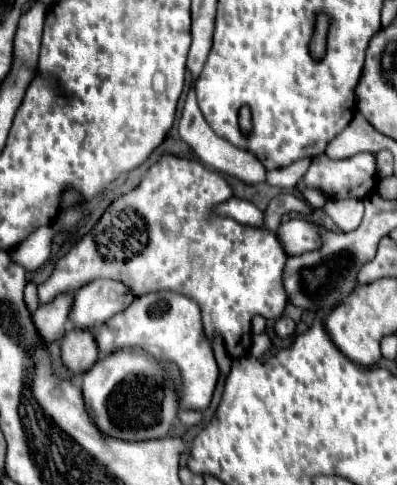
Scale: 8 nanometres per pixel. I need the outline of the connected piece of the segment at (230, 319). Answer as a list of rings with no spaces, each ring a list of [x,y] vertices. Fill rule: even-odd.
[[[175,155],[161,157],[143,177],[135,191],[119,197],[99,219],[99,223],[65,255],[57,261],[51,277],[41,283],[39,303],[45,305],[61,293],[75,293],[93,279],[113,279],[129,287],[135,297],[151,291],[175,291],[193,299],[201,309],[201,321],[209,343],[219,335],[225,343],[229,357],[245,357],[251,349],[251,319],[263,315],[279,319],[287,305],[283,269],[289,255],[283,249],[277,233],[265,227],[245,227],[233,219],[209,217],[211,207],[231,197],[229,183],[215,171],[203,167],[193,159]]]

